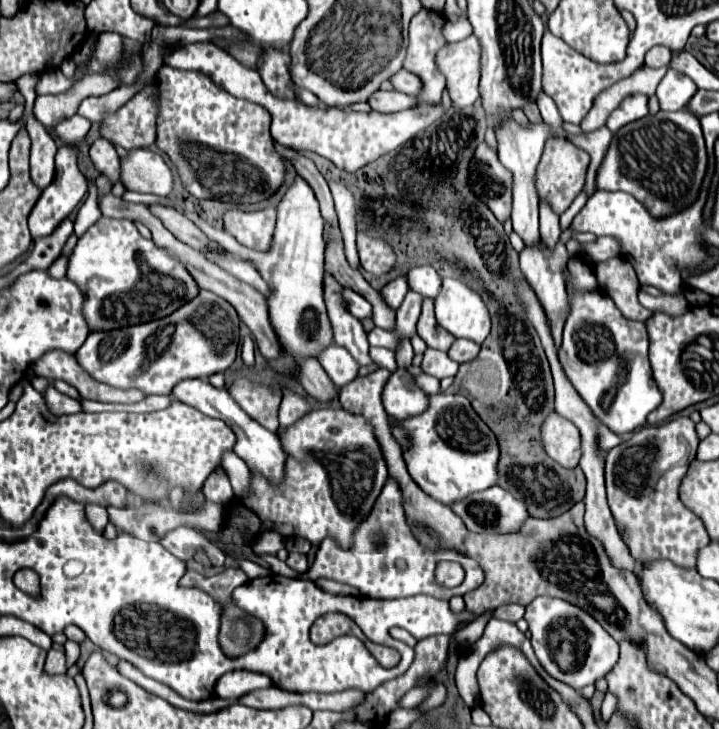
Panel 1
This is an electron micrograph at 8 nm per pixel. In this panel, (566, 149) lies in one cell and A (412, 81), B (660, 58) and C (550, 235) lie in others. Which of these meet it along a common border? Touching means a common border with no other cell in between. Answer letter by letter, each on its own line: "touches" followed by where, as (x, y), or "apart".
A: apart
B: apart
C: touches (550, 206)

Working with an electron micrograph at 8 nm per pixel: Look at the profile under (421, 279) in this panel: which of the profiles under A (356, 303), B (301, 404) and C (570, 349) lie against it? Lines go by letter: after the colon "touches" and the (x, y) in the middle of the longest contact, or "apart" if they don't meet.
A: apart
B: apart
C: apart

